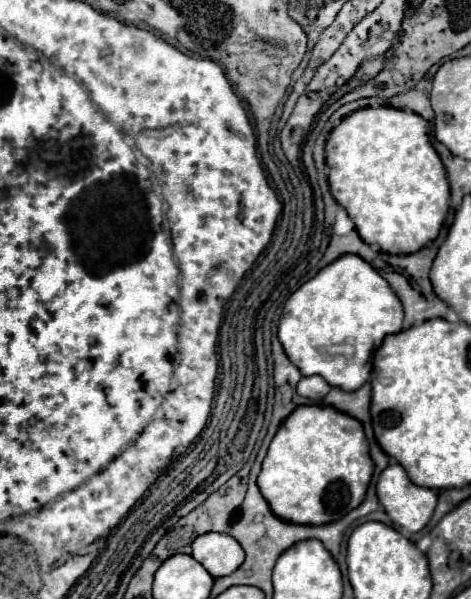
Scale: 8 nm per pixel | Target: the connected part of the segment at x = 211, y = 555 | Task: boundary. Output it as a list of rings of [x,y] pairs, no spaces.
[[[208,533],[192,543],[192,557],[216,579],[234,573],[244,563],[244,549],[232,535]]]

